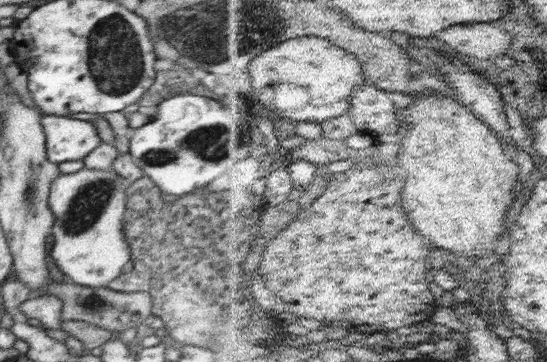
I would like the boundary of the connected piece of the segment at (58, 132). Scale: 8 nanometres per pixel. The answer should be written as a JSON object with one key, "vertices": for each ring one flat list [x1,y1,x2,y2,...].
{"vertices":[[43,115,42,128,46,137,46,154,57,165,83,161,102,141,91,121]]}

